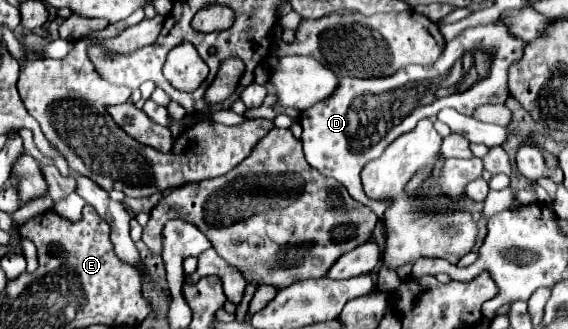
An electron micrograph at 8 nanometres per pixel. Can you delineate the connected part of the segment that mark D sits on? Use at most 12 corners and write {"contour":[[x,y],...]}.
{"contour":[[476,25],[434,65],[340,77],[300,113],[306,161],[378,217],[360,171],[444,107],[506,103],[526,41]]}

